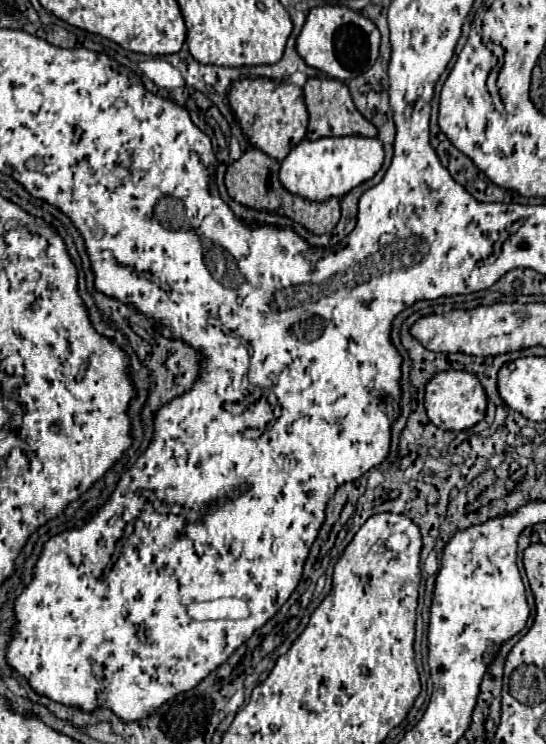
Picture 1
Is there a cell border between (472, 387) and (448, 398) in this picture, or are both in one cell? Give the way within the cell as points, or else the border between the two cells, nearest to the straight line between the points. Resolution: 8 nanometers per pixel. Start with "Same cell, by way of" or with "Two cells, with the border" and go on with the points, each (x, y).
Same cell, by way of (460, 389)

